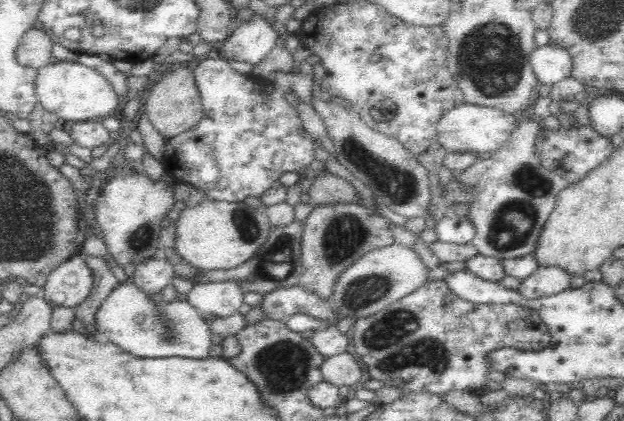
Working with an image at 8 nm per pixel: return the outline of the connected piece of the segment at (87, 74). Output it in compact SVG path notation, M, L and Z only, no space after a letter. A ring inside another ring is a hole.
M57 61L38 69L36 94L42 106L55 113L60 122L71 124L78 122L103 120L109 115L118 115L123 100L112 87L110 79L94 67L80 61Z

